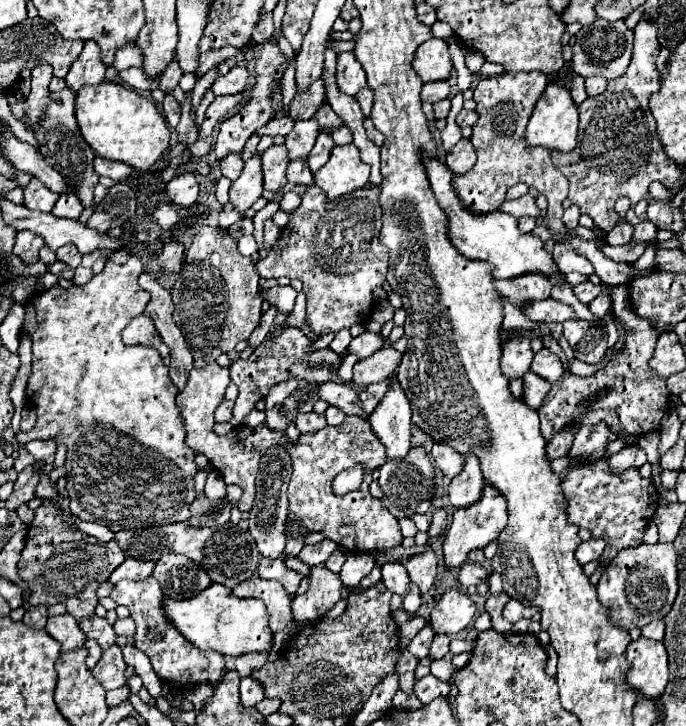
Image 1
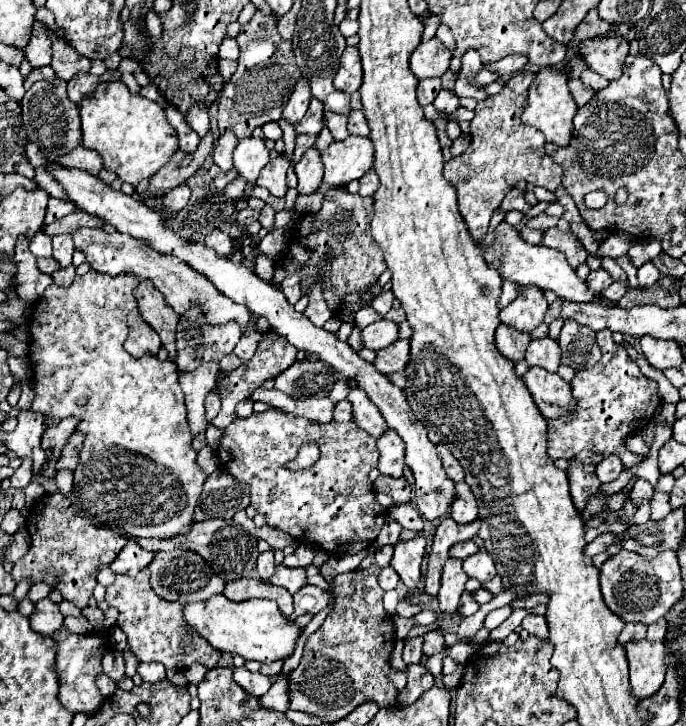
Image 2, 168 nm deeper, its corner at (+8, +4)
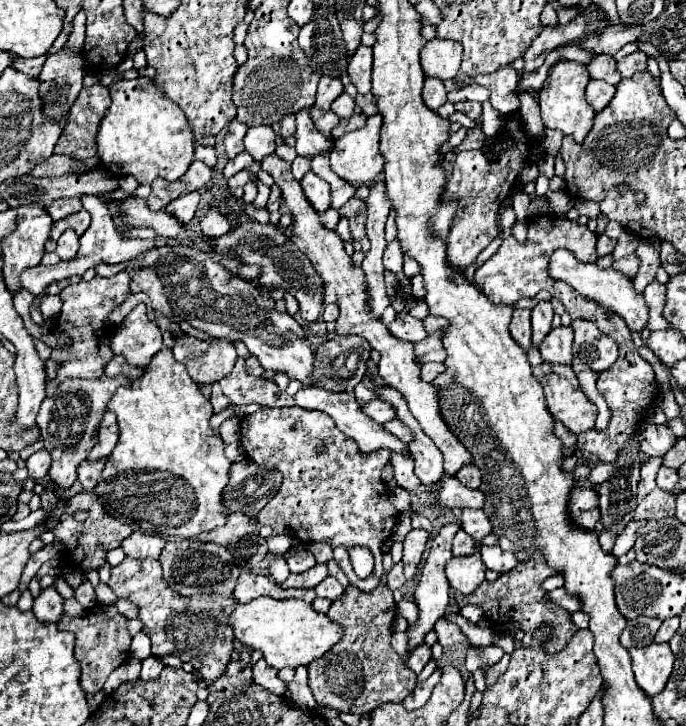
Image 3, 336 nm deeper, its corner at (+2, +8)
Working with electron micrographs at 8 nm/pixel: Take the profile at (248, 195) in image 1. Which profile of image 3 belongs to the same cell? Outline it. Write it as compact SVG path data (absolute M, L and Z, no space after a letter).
M250 127L244 137L246 151L254 157L254 161L262 163L264 157L274 155L276 151L276 133L272 127Z

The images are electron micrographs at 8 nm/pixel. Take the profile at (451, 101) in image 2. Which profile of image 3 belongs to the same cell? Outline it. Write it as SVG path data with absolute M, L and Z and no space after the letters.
M466 85L466 87L460 87L456 91L450 91L448 93L448 101L450 103L458 103L458 101L478 101L478 103L484 103L488 101L488 95L490 91L482 85Z

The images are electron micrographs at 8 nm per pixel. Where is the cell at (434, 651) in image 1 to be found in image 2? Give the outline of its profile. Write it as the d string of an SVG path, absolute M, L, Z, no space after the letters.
M430 631L424 635L424 655L434 655L444 649L444 635L438 631Z

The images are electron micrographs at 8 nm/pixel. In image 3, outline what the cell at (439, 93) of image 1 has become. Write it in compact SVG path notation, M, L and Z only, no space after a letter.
M426 77L424 81L424 91L422 91L422 99L424 103L436 111L444 101L446 101L446 89L444 89L444 83L440 79L434 79L434 77Z

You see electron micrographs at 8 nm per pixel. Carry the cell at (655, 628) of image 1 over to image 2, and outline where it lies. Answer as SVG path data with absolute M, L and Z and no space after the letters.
M658 619L656 623L648 625L648 635L646 635L646 639L650 639L650 641L662 641L664 635L666 635L666 629L668 629L666 619Z

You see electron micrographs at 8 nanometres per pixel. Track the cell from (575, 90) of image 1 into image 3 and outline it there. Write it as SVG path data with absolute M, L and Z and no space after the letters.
M592 79L586 87L586 99L594 111L602 111L610 103L610 99L614 97L614 91L616 91L614 85L610 85L606 81L594 81Z

